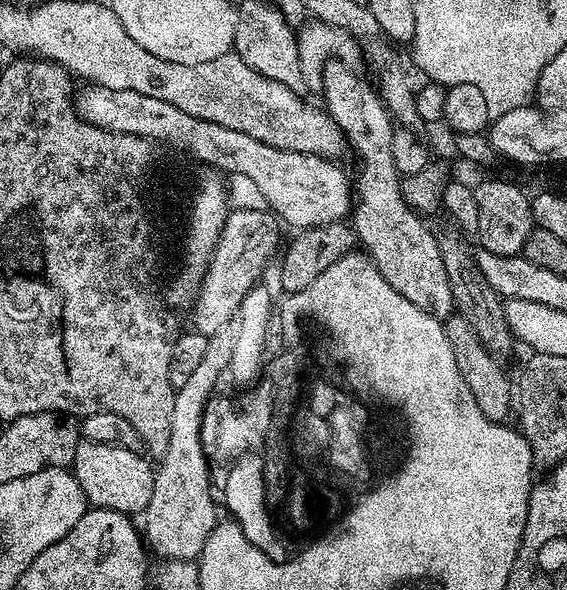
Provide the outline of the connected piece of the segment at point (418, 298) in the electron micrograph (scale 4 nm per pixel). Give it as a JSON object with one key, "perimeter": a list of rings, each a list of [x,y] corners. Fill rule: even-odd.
{"perimeter":[[[331,60],[327,62],[324,69],[322,69],[322,89],[320,91],[321,97],[326,97],[326,103],[324,103],[324,109],[327,114],[332,116],[332,120],[336,120],[336,124],[340,128],[340,132],[346,137],[349,149],[355,150],[358,153],[358,158],[362,163],[358,166],[358,182],[356,178],[356,201],[352,206],[352,225],[354,233],[358,235],[358,240],[361,249],[365,253],[370,255],[370,259],[376,264],[376,268],[380,272],[380,276],[384,276],[384,280],[388,280],[388,284],[392,284],[392,288],[396,288],[396,292],[400,292],[400,296],[404,296],[408,300],[412,300],[412,304],[416,304],[416,308],[420,308],[424,312],[428,312],[433,318],[439,320],[445,320],[455,313],[455,307],[452,296],[452,287],[448,282],[447,269],[444,268],[443,257],[440,252],[440,244],[438,243],[439,235],[429,230],[424,223],[421,222],[419,215],[416,213],[414,207],[407,204],[402,198],[402,178],[396,168],[396,160],[392,160],[392,136],[396,129],[396,123],[393,118],[390,117],[388,111],[386,111],[386,105],[382,102],[382,96],[373,85],[370,86],[353,70],[350,66],[345,66],[344,63],[338,62],[342,60]]]}

